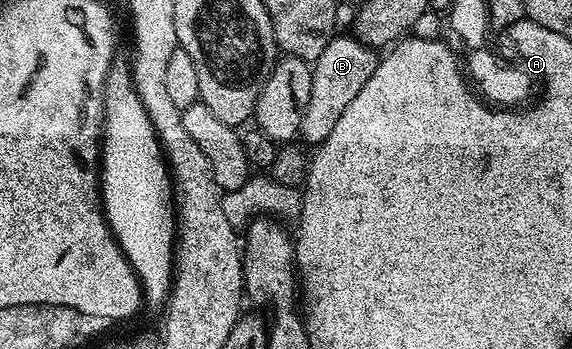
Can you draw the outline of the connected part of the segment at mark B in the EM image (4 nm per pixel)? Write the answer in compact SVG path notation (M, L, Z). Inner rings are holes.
M336 35L331 39L328 47L324 47L324 52L320 54L320 59L313 61L310 70L312 95L308 95L308 107L302 116L302 141L304 139L310 147L317 147L324 139L328 139L328 135L332 135L332 127L336 127L340 115L344 115L348 103L360 95L364 83L372 79L372 71L376 71L379 60L379 54L375 50L353 35Z

